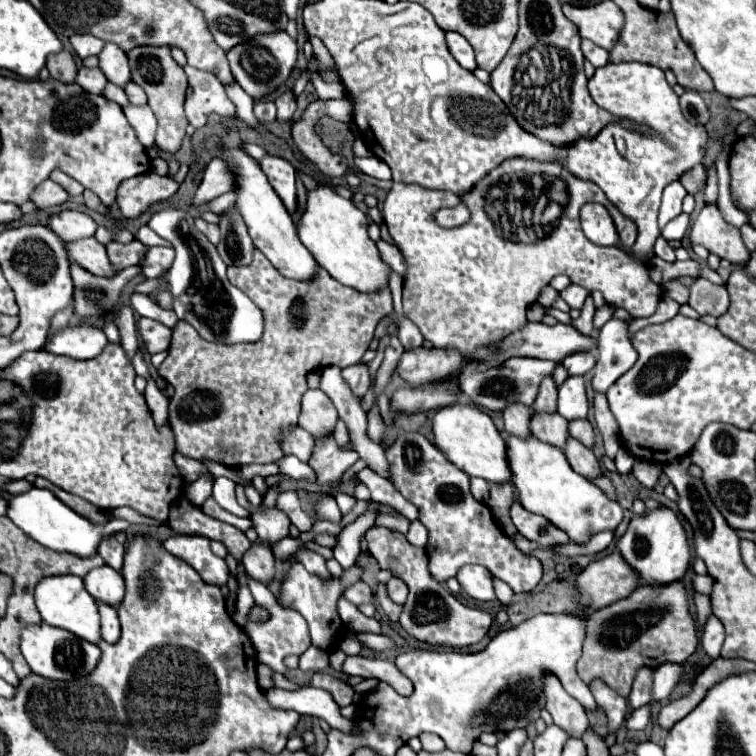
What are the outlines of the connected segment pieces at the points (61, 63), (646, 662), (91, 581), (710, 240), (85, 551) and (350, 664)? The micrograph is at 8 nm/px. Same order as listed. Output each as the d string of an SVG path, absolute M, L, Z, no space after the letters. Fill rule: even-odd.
M62 49L62 53L48 55L46 67L54 79L60 79L64 83L72 83L76 79L76 63L66 49Z
M676 581L658 589L638 587L626 599L588 615L578 675L586 685L598 679L622 697L628 697L638 669L656 669L664 663L686 663L696 647L698 631L688 613L688 595L684 585Z
M108 565L92 569L84 577L84 587L96 601L104 601L108 605L120 605L120 599L124 597L124 579Z
M706 205L700 211L698 219L692 223L690 241L704 245L710 253L728 259L730 263L746 263L750 257L750 251L742 243L740 231L722 219L716 205Z
M32 487L30 491L12 495L6 503L8 503L6 515L20 529L24 529L32 539L36 539L40 545L50 547L54 551L68 551L68 553L74 553L74 555L80 555L80 557L94 555L96 549L98 549L98 543L100 543L100 539L104 535L112 535L114 532L126 531L130 525L126 521L112 519L106 525L96 527L88 519L76 515L70 507L66 507L60 499L56 499L48 489L38 489L38 487Z
M360 655L348 657L344 663L344 673L346 675L356 675L362 679L378 679L390 683L400 695L410 695L412 693L412 683L406 675L397 669L395 664L382 659L364 659Z

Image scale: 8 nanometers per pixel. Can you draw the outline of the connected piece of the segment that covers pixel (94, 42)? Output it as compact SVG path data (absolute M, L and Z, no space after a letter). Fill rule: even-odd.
M72 35L70 45L78 53L78 57L90 57L90 55L98 55L102 51L104 41L96 39L92 35Z

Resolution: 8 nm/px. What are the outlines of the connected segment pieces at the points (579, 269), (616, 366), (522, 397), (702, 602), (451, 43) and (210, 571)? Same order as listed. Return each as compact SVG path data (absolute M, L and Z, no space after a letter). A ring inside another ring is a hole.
M518 157L513 158L513 159L507 159L498 167L490 171L490 173L488 173L488 175L486 175L486 177L484 177L484 179L482 179L482 181L480 181L480 183L478 183L478 185L476 185L476 187L474 187L474 189L472 189L470 193L466 193L466 195L464 195L464 201L466 201L466 207L470 209L470 215L472 215L472 217L470 217L470 221L468 221L466 225L462 225L462 227L456 227L456 229L444 229L444 227L440 227L440 225L436 225L436 221L432 219L432 215L434 215L434 213L436 213L438 209L442 209L442 207L456 207L456 205L458 205L458 201L460 201L460 197L458 197L458 195L452 195L452 193L444 193L444 191L424 191L424 187L416 187L416 185L412 185L412 187L408 187L408 185L404 185L404 183L394 183L394 185L390 187L390 191L388 191L388 195L386 195L386 201L384 201L384 209L382 209L382 217L384 217L384 221L386 221L386 225L388 225L388 231L390 231L390 237L392 237L392 241L396 243L396 247L400 249L400 253L402 253L402 257L404 257L404 261L406 261L406 267L408 267L408 269L406 269L406 273L404 273L404 293L402 293L402 303L404 303L404 315L406 315L406 317L408 317L410 321L414 321L414 323L418 325L418 329L420 329L420 333L424 335L424 339L428 339L428 341L430 341L430 343L432 343L434 347L456 347L456 349L460 349L460 351L462 351L462 355L468 355L468 353L472 353L472 351L474 351L474 349L478 349L478 347L494 347L494 345L496 345L496 343L498 343L498 341L500 341L500 339L502 339L504 335L510 335L512 331L518 331L518 329L520 329L520 327L522 327L522 325L526 323L526 307L528 307L528 303L536 303L536 299L538 299L538 295L540 295L540 291L542 291L542 289L544 289L544 287L546 287L546 285L548 285L548 283L552 281L552 277L556 277L556 275L568 275L572 283L576 283L576 285L582 285L582 287L586 287L588 291L600 291L600 293L604 295L604 299L606 299L606 303L610 303L610 305L618 305L618 307L622 307L622 309L626 309L626 311L628 311L630 315L634 315L634 317L650 317L650 315L652 315L652 313L656 311L656 307L658 307L658 301L662 299L662 289L660 289L660 287L658 287L656 283L652 283L652 281L650 281L650 277L648 277L648 265L644 265L644 263L638 263L638 261L634 261L634 259L632 259L630 255L626 255L626 251L622 251L622 249L618 249L618 247L600 247L600 245L594 245L592 241L588 241L588 239L586 239L586 235L584 235L584 233L582 233L582 229L580 229L580 221L578 221L578 209L582 207L582 203L588 203L588 201L594 201L594 203L600 203L600 205L605 206L606 209L610 211L610 215L612 215L612 219L614 219L614 223L616 223L616 229L618 229L618 235L620 235L620 241L622 241L622 243L624 243L626 247L632 247L632 243L636 241L636 235L638 235L638 231L636 231L636 223L634 223L632 219L628 219L626 215L622 215L622 213L620 213L620 211L618 211L618 209L616 209L616 207L612 205L612 203L610 203L608 199L606 199L606 195L604 195L604 193L600 191L600 187L596 187L596 185L594 185L594 183L590 183L590 181L582 181L582 179L578 179L578 177L576 177L576 175L572 175L572 173L570 173L570 171L568 171L566 167L562 167L560 163L556 163L556 161L536 161L536 160L531 160L531 159L526 160L526 158L518 158ZM504 175L508 175L510 177L511 182L508 185L512 185L512 187L509 187L509 188L513 192L515 198L520 201L525 200L525 191L523 187L517 185L518 183L517 178L521 179L525 175L540 175L542 177L544 177L544 175L548 175L547 177L544 177L544 178L551 179L551 178L560 177L560 179L564 179L564 183L566 183L566 187L568 187L568 207L564 207L564 215L560 215L560 223L556 223L556 231L552 231L552 235L548 235L548 239L542 239L542 237L544 237L544 233L546 233L546 223L542 223L542 221L538 221L538 223L534 223L534 221L532 221L532 225L526 225L526 223L518 223L518 221L514 223L514 219L512 219L510 215L506 215L506 211L502 213L502 217L500 217L500 221L494 221L494 219L488 219L488 215L490 215L490 213L486 213L486 193L488 193L488 187L492 189L492 187L494 187L494 184L497 184L498 182L502 180L502 177L504 177Z
M614 319L608 321L597 337L598 361L593 368L594 391L608 391L608 387L622 377L638 359L630 343L628 323Z
M512 357L508 359L506 365L488 369L488 371L476 371L476 363L468 363L464 375L460 377L462 393L476 405L488 407L488 409L498 409L502 411L508 403L524 403L530 407L536 399L540 381L546 375L552 375L556 363L542 361L542 359L528 359L528 357Z
M697 593L694 595L694 601L697 608L696 622L700 626L704 626L707 618L712 613L710 597L708 595Z
M446 31L446 45L452 53L452 57L468 71L474 71L476 69L476 61L474 61L474 51L470 47L470 43L466 43L464 37L460 37L458 33L452 33L452 31Z
M174 535L164 541L164 549L174 555L176 559L188 563L198 575L212 585L226 585L230 569L224 559L212 555L210 542L204 537L190 537L190 535Z

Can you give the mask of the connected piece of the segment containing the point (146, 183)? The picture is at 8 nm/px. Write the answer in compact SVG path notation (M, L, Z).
M156 173L138 175L120 183L116 203L120 205L126 219L138 219L148 211L150 205L170 199L178 191L178 187L180 185L170 177L160 177Z

